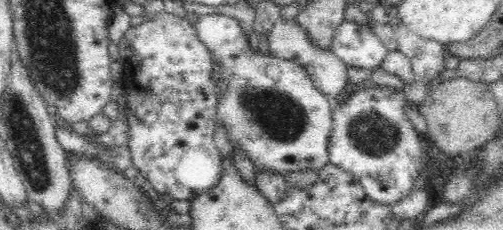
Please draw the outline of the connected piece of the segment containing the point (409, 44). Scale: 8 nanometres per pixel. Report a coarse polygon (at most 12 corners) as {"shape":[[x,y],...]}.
{"shape":[[398,16],[389,23],[398,51],[411,60],[410,104],[425,100],[444,70],[445,45],[421,38]]}

